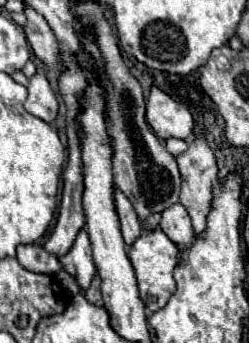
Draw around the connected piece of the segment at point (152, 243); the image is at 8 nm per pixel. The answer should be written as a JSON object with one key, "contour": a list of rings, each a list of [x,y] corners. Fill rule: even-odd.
{"contour":[[[155,226],[149,234],[141,234],[141,238],[129,248],[129,260],[135,268],[135,276],[137,276],[137,284],[139,284],[139,294],[145,302],[145,306],[151,312],[157,312],[161,308],[167,306],[169,298],[175,294],[175,278],[173,278],[173,270],[177,268],[179,260],[181,260],[181,250],[179,246],[159,228]]]}

